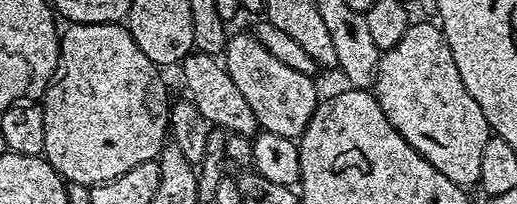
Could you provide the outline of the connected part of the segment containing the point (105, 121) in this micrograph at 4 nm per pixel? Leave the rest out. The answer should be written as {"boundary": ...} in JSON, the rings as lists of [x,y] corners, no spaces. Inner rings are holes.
{"boundary":[[[76,22],[66,28],[68,30],[62,31],[59,40],[59,71],[57,77],[51,82],[41,98],[43,115],[45,116],[45,148],[42,157],[46,158],[47,163],[63,177],[64,182],[76,182],[93,187],[102,182],[117,180],[117,176],[129,172],[129,168],[137,168],[137,164],[154,162],[158,159],[169,138],[168,118],[172,103],[169,99],[167,100],[167,86],[163,83],[162,76],[159,75],[162,74],[160,67],[156,66],[153,60],[149,60],[149,56],[145,56],[145,52],[141,52],[141,48],[137,48],[137,44],[126,25],[117,22],[102,22],[101,24]]]}

